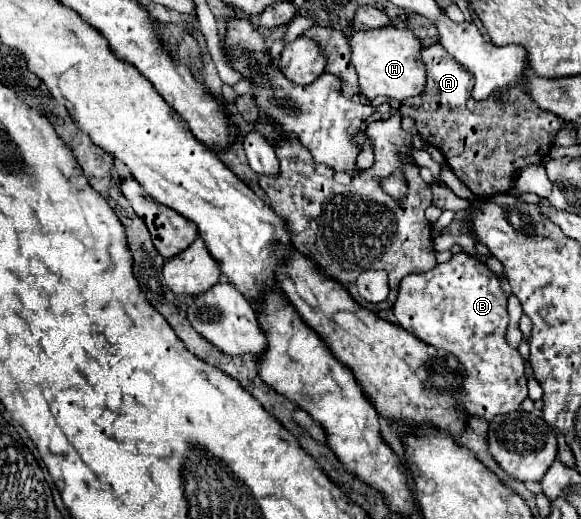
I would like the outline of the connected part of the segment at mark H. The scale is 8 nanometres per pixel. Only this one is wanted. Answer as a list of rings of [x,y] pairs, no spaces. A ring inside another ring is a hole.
[[[377,28],[353,34],[349,40],[353,52],[353,66],[359,74],[361,94],[367,100],[375,100],[377,96],[389,96],[399,102],[411,96],[419,96],[425,90],[425,66],[421,60],[423,44],[411,32],[403,28]]]

